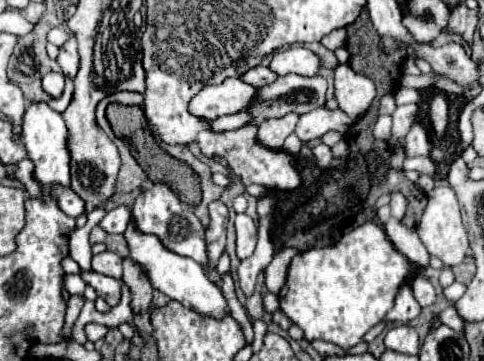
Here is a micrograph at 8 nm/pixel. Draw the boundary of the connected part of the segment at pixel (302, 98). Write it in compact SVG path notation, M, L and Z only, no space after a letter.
M286 74L286 76L278 76L278 80L274 80L274 84L266 84L266 88L258 88L258 94L254 96L252 104L246 108L246 112L250 114L250 120L246 122L252 126L260 126L264 120L270 118L282 118L290 112L296 114L306 114L314 108L324 106L324 94L326 94L326 80L320 76L298 76L298 74Z

